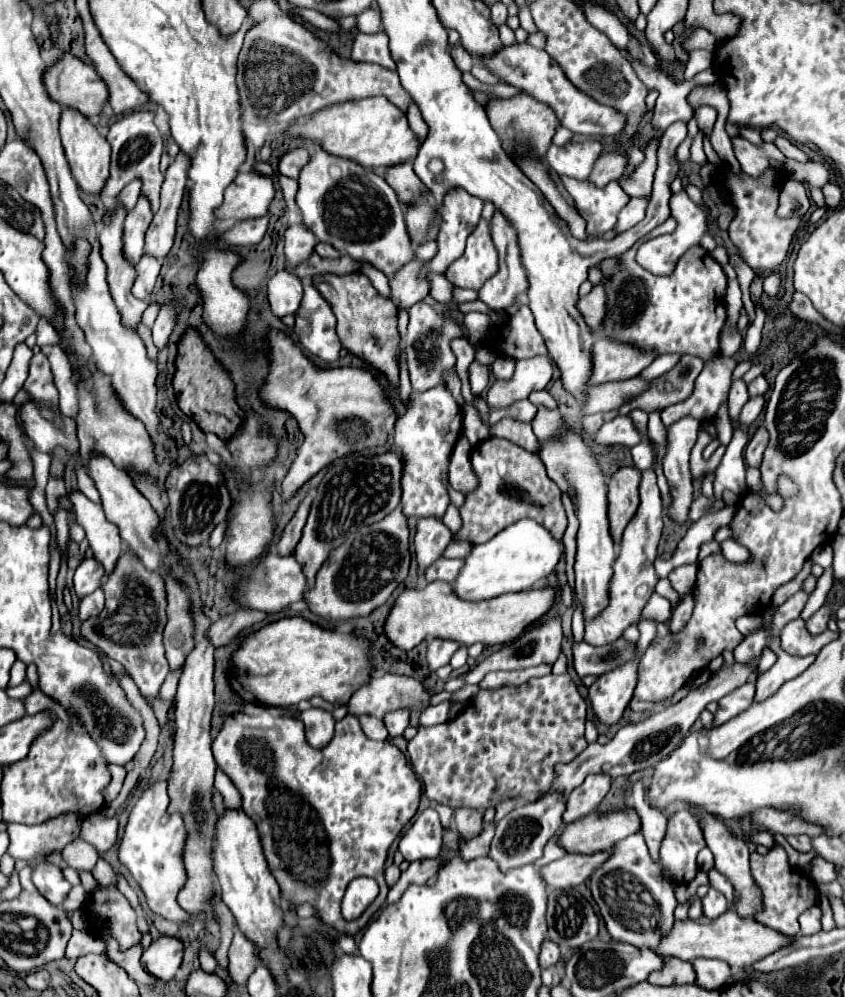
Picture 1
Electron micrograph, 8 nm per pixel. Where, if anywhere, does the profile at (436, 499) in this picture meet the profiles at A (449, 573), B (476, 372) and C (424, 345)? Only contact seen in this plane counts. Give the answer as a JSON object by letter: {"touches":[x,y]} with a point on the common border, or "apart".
{"A":"apart","B":"apart","C":{"touches":[428,388]}}

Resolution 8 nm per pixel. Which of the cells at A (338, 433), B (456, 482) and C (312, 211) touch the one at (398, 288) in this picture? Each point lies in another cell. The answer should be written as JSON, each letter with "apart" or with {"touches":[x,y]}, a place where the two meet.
{"A":"apart","B":"apart","C":{"touches":[401,268]}}

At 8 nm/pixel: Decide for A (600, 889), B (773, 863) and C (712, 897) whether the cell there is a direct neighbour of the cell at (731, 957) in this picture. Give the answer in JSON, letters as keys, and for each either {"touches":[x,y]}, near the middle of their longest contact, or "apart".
{"A":{"touches":[665,935]},"B":{"touches":[772,928]},"C":{"touches":[714,918]}}

